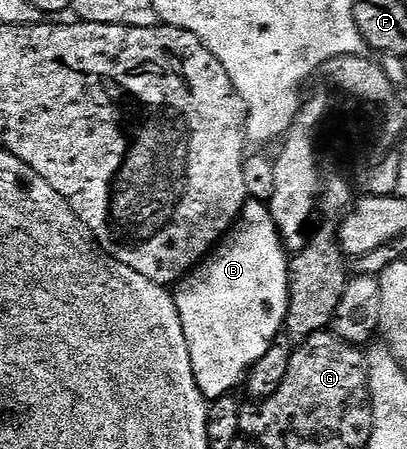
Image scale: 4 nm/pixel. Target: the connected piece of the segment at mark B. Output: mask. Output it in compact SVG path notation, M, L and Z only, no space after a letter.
M250 198L217 247L176 285L175 299L179 318L183 322L183 334L187 338L187 350L191 354L195 382L206 401L230 395L233 387L236 384L238 387L249 375L255 362L267 354L273 340L282 331L289 309L289 261L268 203Z

